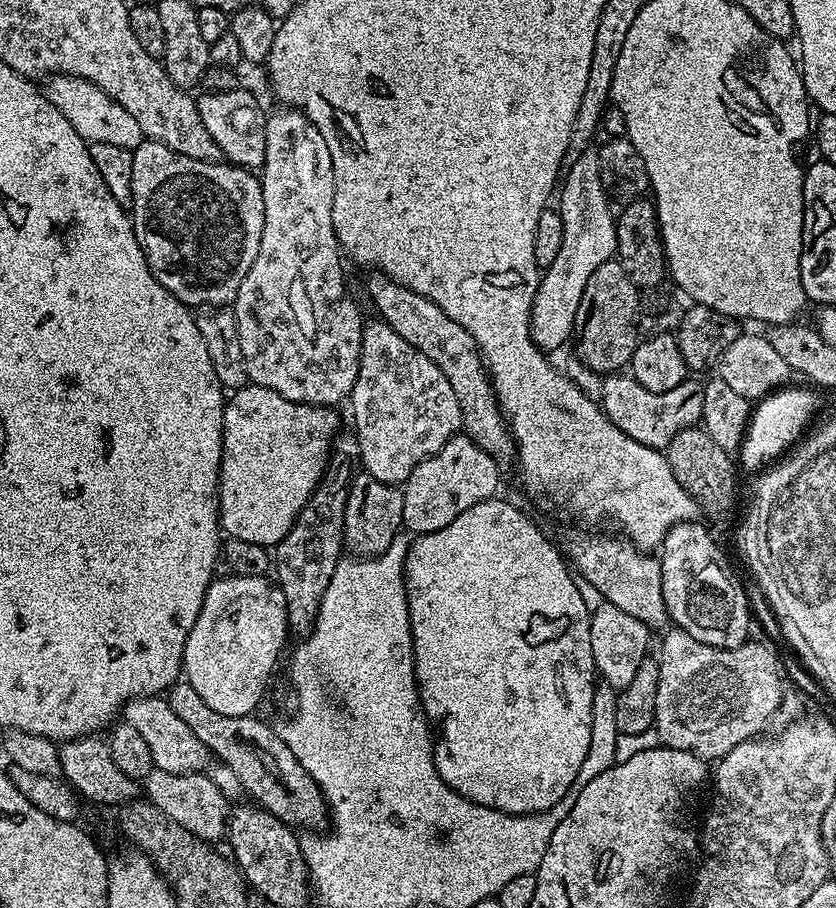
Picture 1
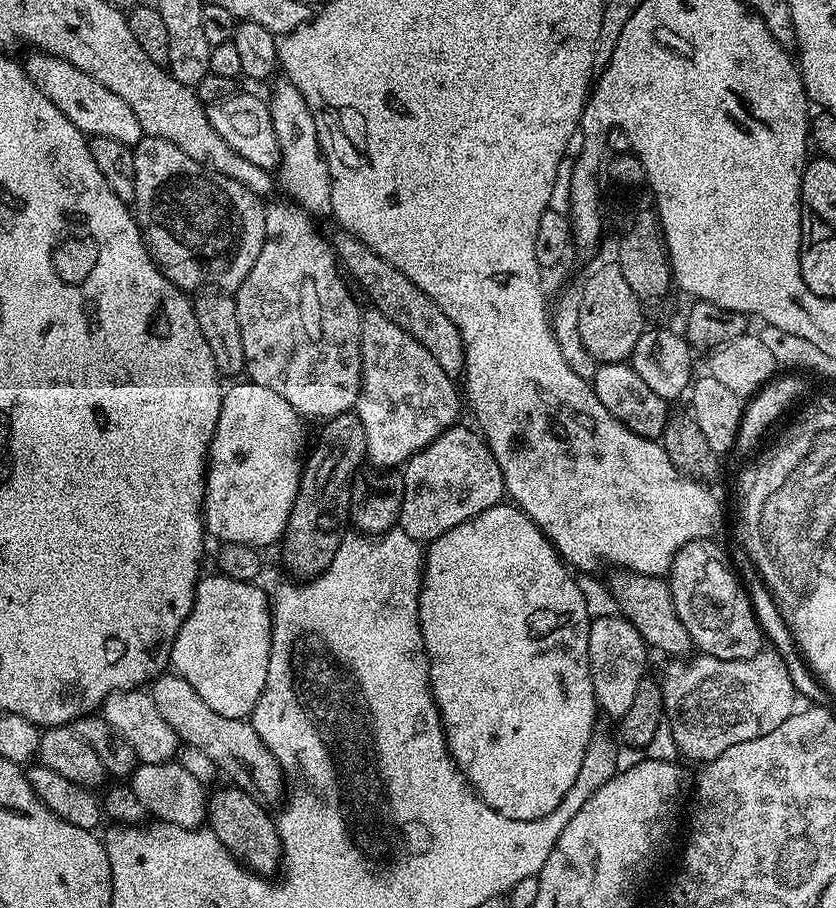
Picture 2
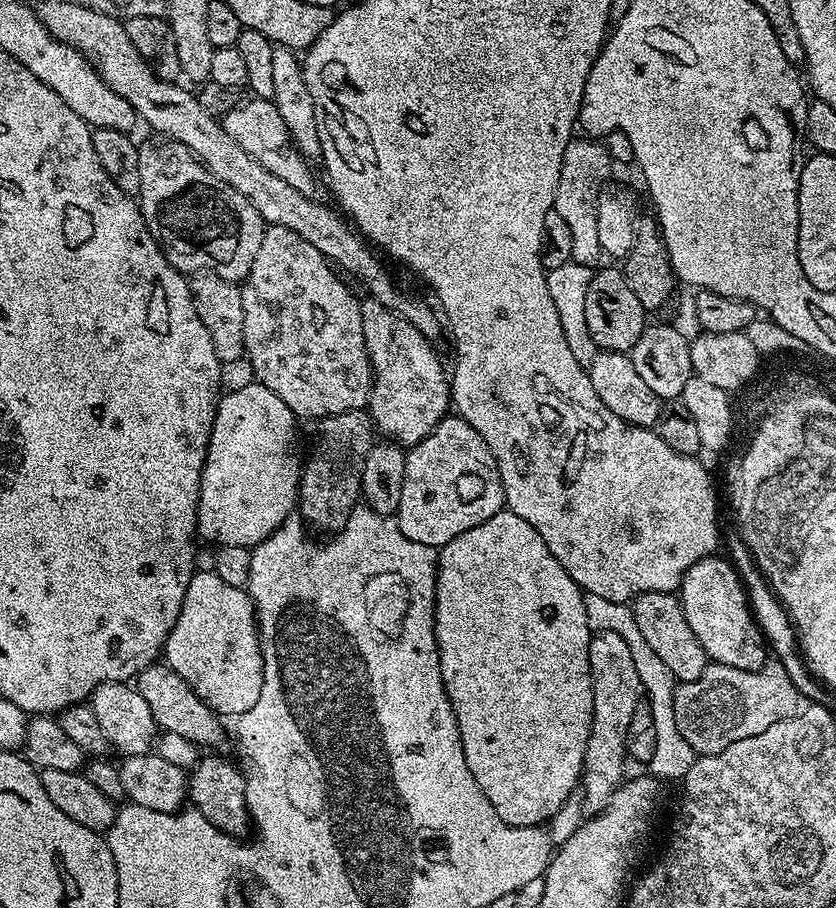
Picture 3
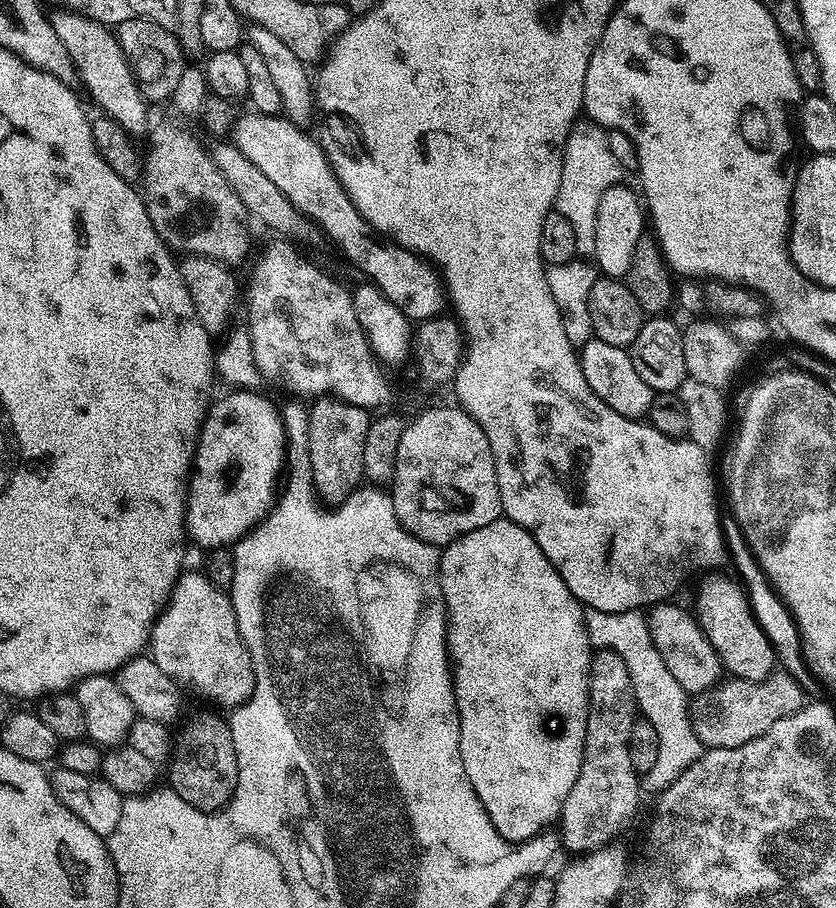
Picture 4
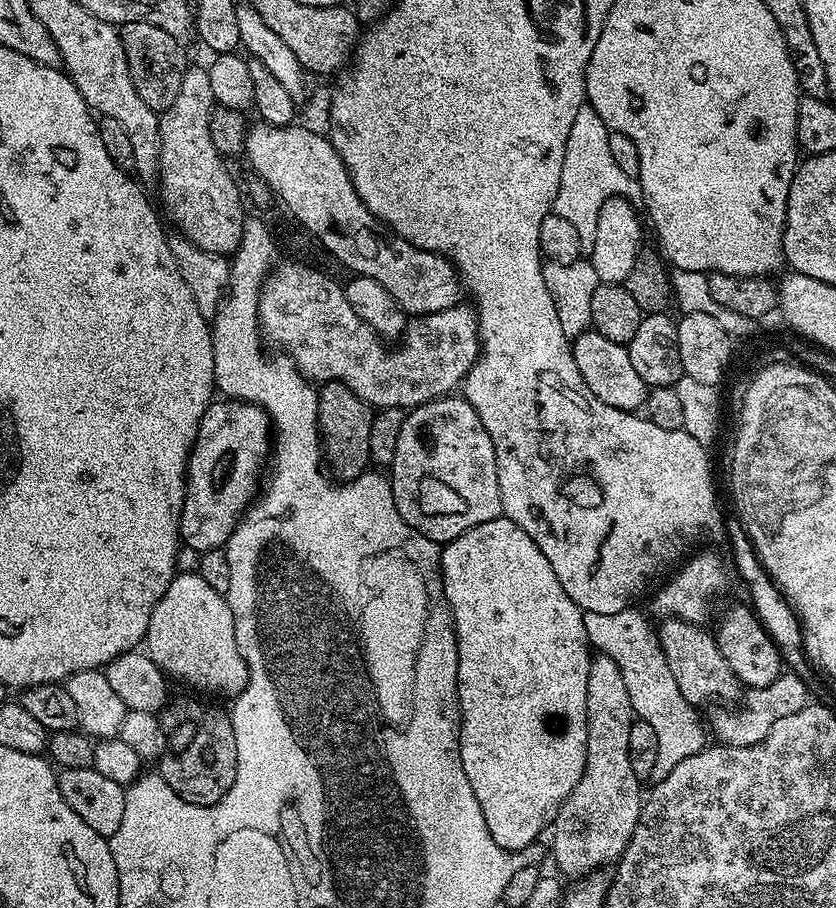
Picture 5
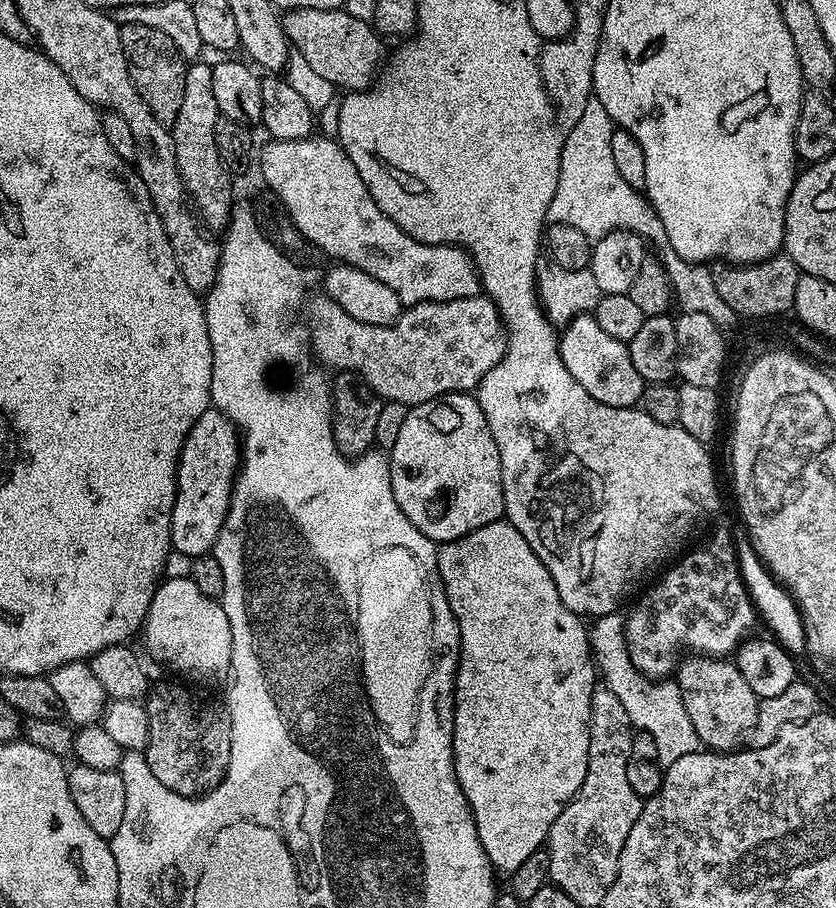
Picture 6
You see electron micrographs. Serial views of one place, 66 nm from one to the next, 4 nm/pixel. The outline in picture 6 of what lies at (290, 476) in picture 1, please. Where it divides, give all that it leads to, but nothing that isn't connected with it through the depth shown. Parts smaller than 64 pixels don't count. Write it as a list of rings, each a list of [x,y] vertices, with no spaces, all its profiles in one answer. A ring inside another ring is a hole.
[[[208,407],[194,422],[176,461],[176,501],[172,511],[172,546],[186,558],[209,555],[232,504],[232,485],[240,470],[242,440],[230,417]]]

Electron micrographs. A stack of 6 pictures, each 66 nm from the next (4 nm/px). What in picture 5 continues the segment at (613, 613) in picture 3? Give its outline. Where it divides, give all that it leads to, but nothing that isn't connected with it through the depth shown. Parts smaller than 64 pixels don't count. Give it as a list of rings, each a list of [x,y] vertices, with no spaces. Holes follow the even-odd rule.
[[[629,606],[618,614],[584,613],[584,625],[588,635],[588,643],[597,653],[614,658],[618,662],[618,670],[622,670],[622,678],[626,681],[626,690],[630,690],[632,711],[637,717],[650,722],[654,734],[658,734],[658,762],[654,762],[651,774],[653,781],[666,778],[682,758],[690,758],[690,754],[698,754],[706,747],[704,728],[696,717],[697,709],[682,698],[682,690],[678,690],[678,682],[674,682],[674,674],[670,674],[670,666],[660,649],[659,641],[648,626],[648,620],[635,607]]]

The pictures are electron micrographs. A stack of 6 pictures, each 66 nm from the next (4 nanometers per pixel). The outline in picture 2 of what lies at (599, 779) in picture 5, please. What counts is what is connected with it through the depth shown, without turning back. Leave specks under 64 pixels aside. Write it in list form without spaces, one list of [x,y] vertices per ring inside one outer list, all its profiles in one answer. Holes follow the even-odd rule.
[[[617,614],[614,616],[598,616],[588,626],[588,657],[590,658],[590,674],[596,702],[601,713],[619,718],[630,710],[634,703],[634,694],[638,690],[638,682],[646,678],[644,667],[648,664],[650,649],[644,639],[634,630],[630,621]]]

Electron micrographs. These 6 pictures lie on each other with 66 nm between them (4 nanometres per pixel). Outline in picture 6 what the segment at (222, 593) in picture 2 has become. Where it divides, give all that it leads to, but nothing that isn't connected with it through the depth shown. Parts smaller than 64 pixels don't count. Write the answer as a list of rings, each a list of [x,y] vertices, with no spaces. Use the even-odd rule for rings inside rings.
[[[187,575],[165,579],[156,589],[144,619],[142,637],[148,652],[185,681],[227,677],[232,666],[230,618],[217,597],[202,594]]]

